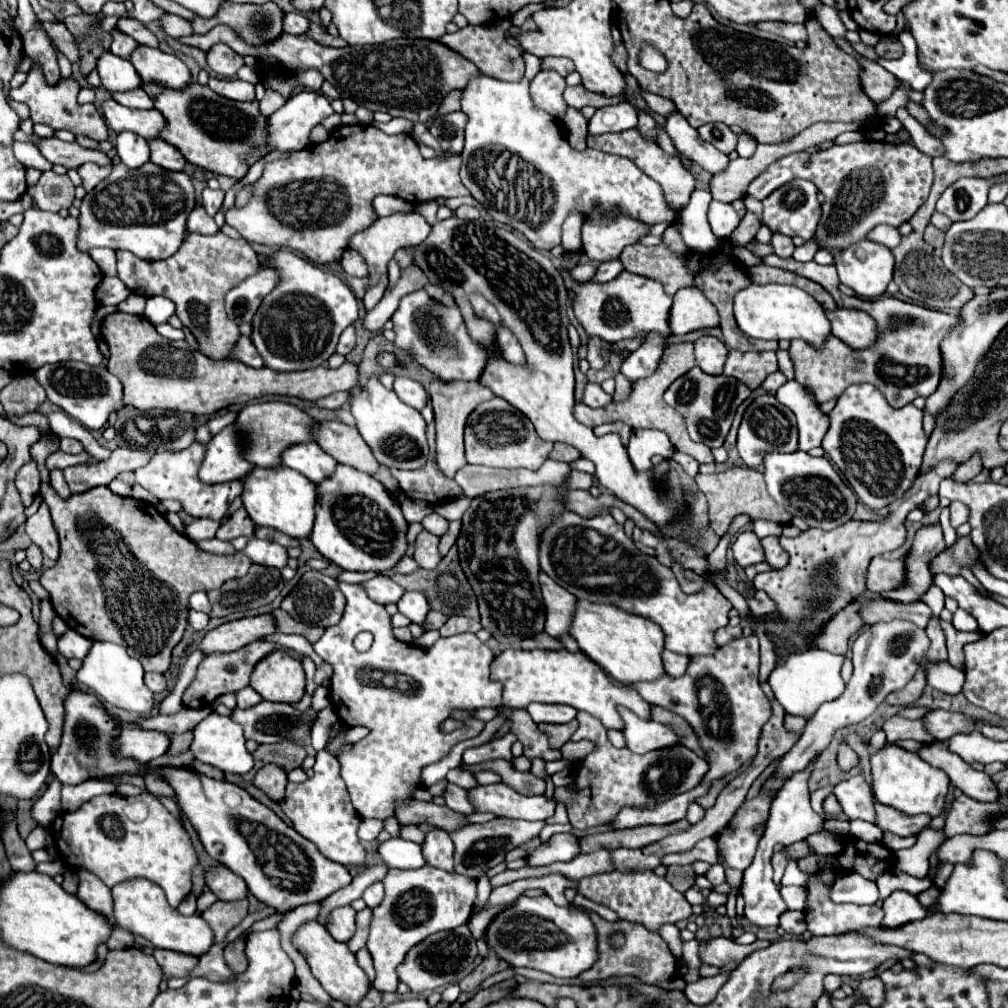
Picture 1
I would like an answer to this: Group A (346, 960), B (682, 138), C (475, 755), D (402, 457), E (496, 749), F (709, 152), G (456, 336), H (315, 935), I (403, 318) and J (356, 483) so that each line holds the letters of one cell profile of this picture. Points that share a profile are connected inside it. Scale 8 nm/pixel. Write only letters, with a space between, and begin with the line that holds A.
A H
B F
C E
D
G I
J

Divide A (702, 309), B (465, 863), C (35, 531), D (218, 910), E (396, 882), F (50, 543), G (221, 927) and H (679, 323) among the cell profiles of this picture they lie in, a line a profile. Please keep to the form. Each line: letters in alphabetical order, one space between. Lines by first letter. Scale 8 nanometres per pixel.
A H
B
C F
D G
E

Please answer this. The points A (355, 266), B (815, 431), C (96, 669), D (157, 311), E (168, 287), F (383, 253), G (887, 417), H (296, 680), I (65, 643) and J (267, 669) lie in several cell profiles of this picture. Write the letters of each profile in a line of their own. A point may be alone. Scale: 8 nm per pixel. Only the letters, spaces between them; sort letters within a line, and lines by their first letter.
A
B
C
D
E
F
G
H J
I

